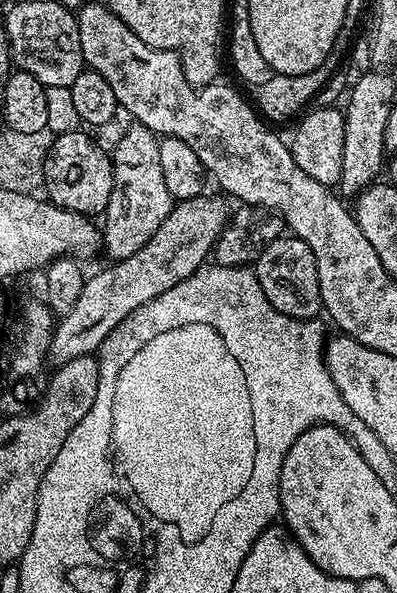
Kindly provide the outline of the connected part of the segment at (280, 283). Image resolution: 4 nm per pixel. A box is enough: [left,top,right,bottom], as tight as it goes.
[254,234,321,320]

